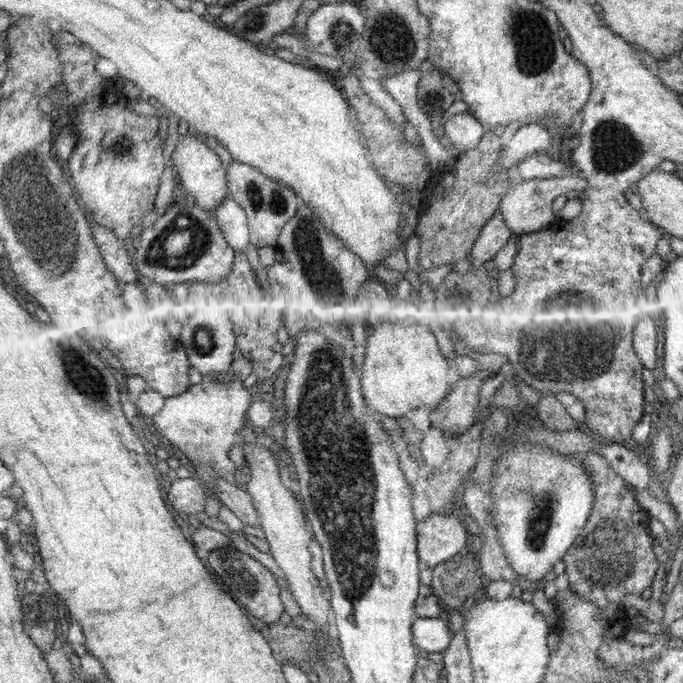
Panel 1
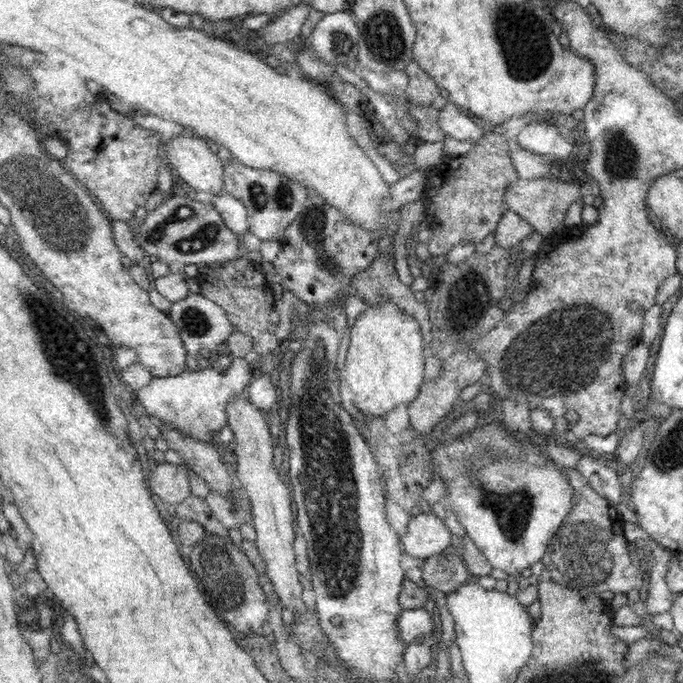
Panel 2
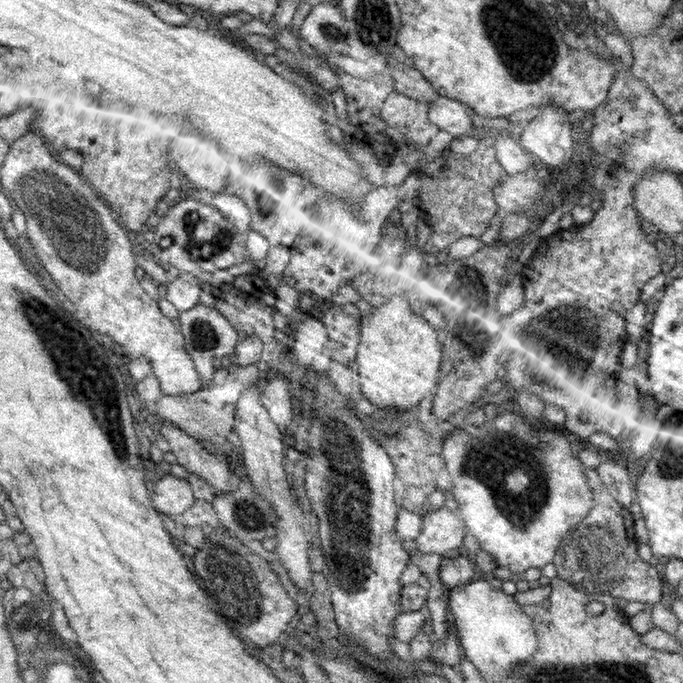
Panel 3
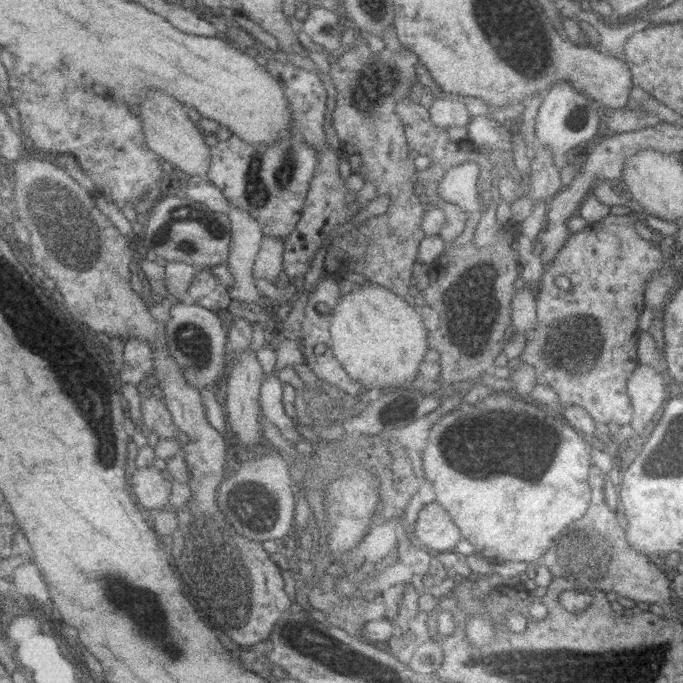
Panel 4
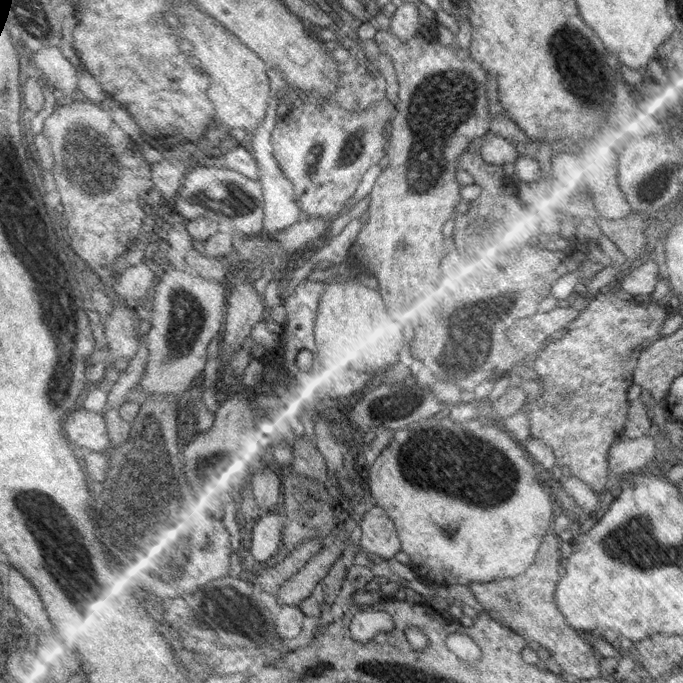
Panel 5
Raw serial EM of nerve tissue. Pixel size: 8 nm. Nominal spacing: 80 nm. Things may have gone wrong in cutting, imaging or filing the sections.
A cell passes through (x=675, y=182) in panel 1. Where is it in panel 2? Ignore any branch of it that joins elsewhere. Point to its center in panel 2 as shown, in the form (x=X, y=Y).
(x=680, y=211)

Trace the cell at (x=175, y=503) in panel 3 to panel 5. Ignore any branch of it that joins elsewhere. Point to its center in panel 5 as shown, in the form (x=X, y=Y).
(x=87, y=429)

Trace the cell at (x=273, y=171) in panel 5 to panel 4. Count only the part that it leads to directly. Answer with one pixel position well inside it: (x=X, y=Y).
(x=248, y=238)

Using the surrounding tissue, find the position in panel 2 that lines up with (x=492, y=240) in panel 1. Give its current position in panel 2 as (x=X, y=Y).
(x=510, y=237)

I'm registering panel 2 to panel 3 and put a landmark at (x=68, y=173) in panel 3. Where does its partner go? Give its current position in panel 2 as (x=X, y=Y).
(x=52, y=164)

